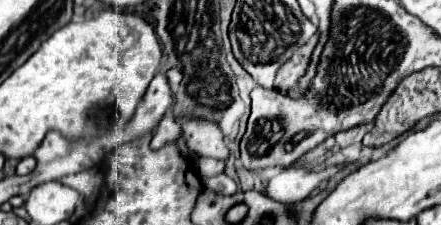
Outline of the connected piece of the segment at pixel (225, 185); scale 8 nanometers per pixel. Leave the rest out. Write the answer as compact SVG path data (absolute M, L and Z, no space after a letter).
M225 172L217 174L217 176L207 176L207 178L201 178L203 186L211 192L217 192L217 194L223 194L223 196L229 196L229 194L235 194L237 192L237 184L233 178L229 178Z

